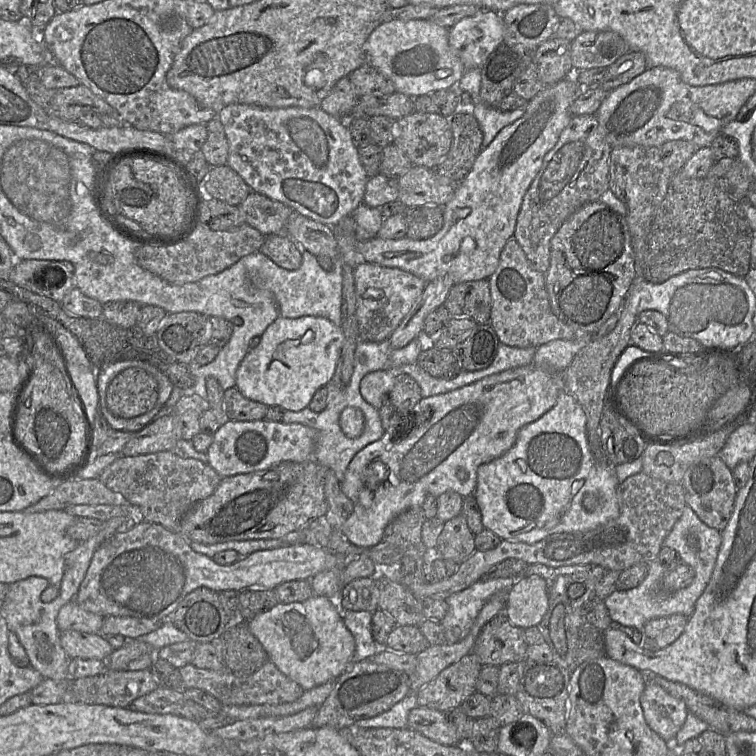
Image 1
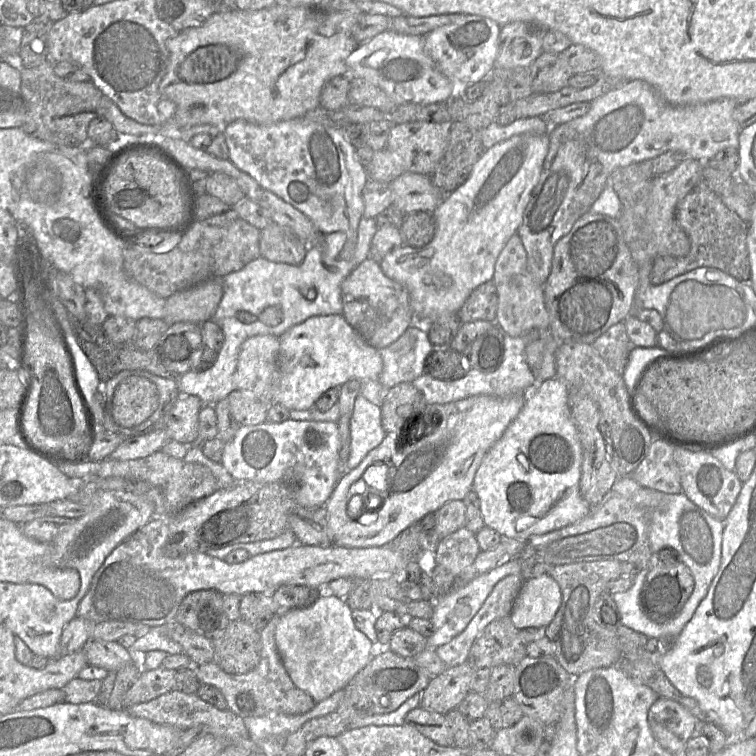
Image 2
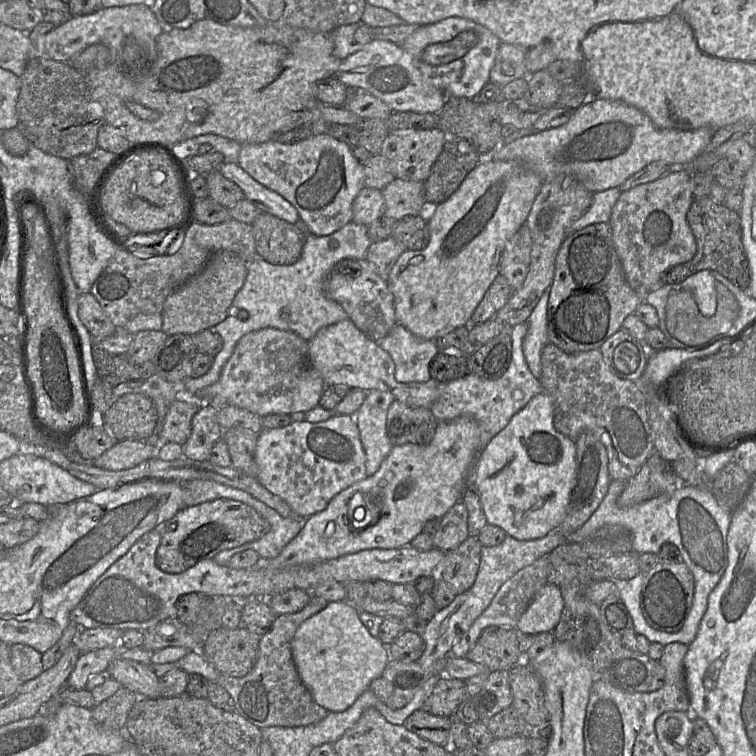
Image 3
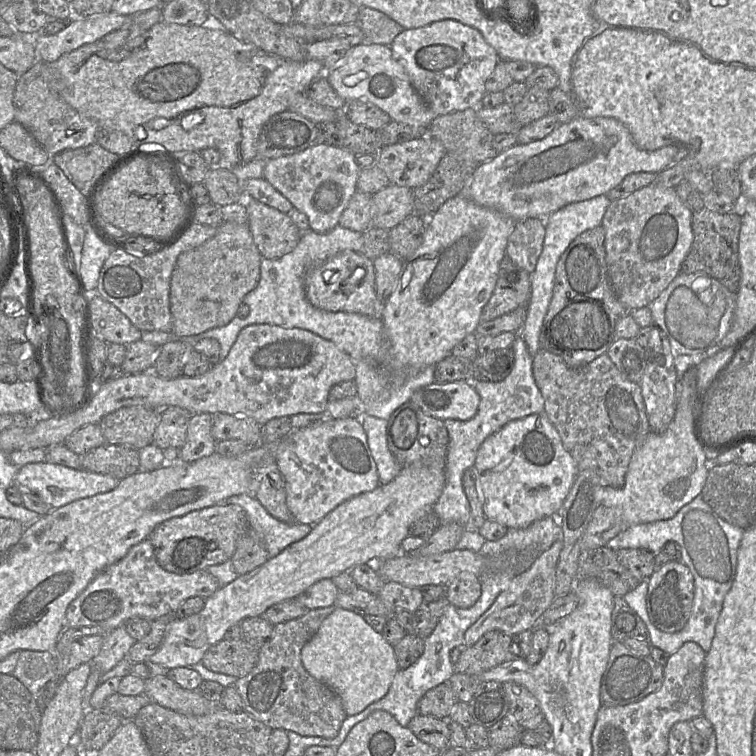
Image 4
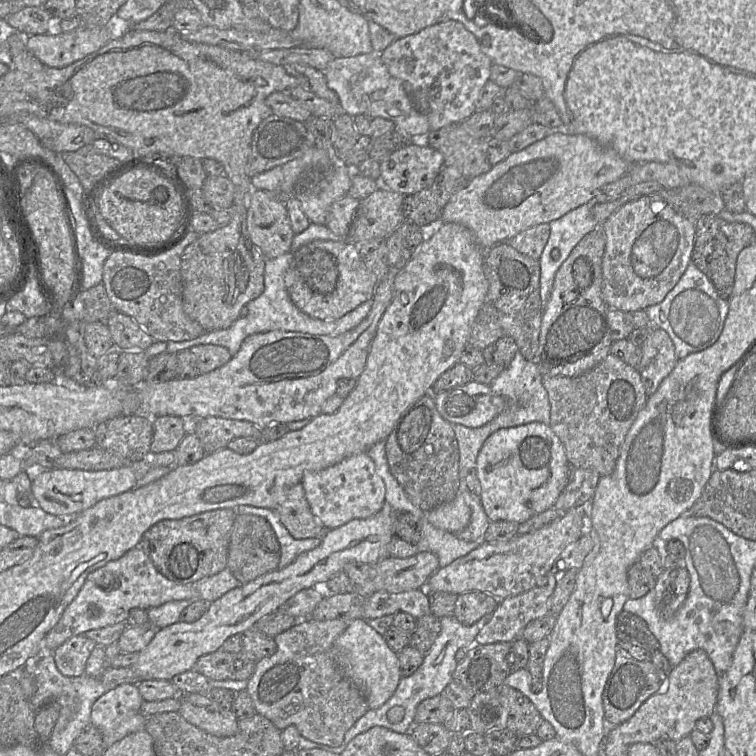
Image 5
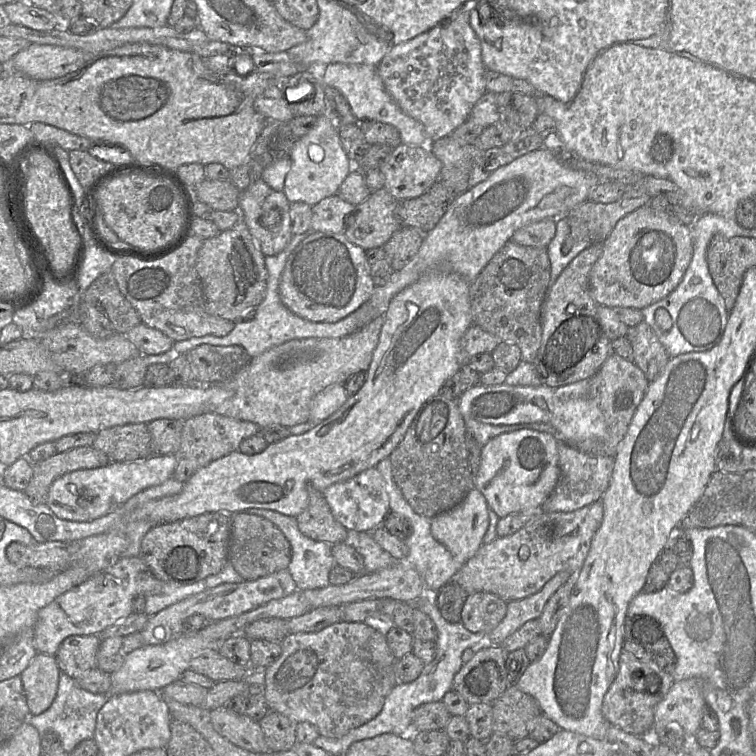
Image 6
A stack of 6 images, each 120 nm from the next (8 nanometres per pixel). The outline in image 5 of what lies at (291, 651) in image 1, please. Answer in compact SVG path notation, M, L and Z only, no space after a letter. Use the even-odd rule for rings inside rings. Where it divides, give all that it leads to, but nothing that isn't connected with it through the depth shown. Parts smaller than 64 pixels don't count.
M363 618L350 620L335 640L335 662L342 673L364 694L369 710L377 709L395 692L401 679L398 654L389 647L384 636Z

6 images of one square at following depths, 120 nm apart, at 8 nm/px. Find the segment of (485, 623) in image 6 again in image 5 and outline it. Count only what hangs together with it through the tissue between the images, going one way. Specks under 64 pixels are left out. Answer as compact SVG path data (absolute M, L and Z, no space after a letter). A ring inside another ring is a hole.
M465 592L457 595L454 615L462 624L472 625L484 615L492 614L501 600L486 592Z

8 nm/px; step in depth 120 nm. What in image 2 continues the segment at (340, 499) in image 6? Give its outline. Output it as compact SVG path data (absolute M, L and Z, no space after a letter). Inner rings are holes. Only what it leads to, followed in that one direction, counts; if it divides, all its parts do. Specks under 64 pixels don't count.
M288 419L281 423L264 422L258 425L241 426L234 437L225 443L220 463L235 481L292 484L294 498L298 505L309 509L318 509L324 507L339 478L342 476L342 463L339 452L340 436L337 423Z

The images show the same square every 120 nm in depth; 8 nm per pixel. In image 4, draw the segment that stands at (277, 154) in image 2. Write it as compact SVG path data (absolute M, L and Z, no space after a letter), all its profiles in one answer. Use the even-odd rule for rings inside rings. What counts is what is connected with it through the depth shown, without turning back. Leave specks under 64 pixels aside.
M318 143L299 153L267 160L263 178L307 216L309 230L326 233L338 225L342 212L357 191L361 169L355 157L341 146Z

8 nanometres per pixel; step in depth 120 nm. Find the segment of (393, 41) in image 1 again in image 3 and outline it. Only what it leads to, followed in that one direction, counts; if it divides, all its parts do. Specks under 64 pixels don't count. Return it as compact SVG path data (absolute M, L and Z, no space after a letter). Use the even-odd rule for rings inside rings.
M373 39L342 61L334 75L347 87L360 87L385 102L393 112L437 114L448 96L428 83L415 66L412 56L401 45Z

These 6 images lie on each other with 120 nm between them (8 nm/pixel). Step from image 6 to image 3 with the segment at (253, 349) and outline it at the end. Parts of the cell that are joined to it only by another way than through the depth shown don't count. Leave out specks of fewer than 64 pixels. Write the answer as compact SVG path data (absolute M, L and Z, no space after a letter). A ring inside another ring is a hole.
M350 221L330 235L306 237L300 258L291 265L273 265L261 257L249 262L246 280L231 306L231 311L245 309L249 318L241 321L230 313L225 320L211 328L221 336L223 348L214 357L213 364L205 375L189 378L180 384L181 397L186 395L196 399L197 394L215 384L238 341L250 332L275 328L294 332L309 341L320 329L349 319L344 309L326 295L325 280L330 270L339 262L364 259L371 243L368 226Z

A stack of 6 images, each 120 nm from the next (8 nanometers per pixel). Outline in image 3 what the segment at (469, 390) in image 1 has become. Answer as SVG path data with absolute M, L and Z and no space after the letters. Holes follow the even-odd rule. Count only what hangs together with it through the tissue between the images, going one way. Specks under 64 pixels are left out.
M460 416L451 421L438 422L429 444L393 446L373 475L343 489L324 510L303 520L300 532L277 557L264 560L264 567L274 575L294 565L313 564L367 549L392 549L410 545L422 532L428 519L441 518L462 499L468 471L479 453L480 430L473 418ZM357 492L364 495L365 503L367 499L377 499L381 508L374 510L373 505L366 505L365 509L359 507L355 518L360 520L368 515L369 521L360 528L353 528L348 519L348 505Z

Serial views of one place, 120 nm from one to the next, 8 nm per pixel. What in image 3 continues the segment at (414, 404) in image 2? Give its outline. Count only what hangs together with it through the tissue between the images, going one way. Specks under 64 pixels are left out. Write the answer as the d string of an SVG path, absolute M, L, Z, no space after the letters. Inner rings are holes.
M395 399L387 410L386 430L393 446L429 444L438 425L430 409L409 407Z

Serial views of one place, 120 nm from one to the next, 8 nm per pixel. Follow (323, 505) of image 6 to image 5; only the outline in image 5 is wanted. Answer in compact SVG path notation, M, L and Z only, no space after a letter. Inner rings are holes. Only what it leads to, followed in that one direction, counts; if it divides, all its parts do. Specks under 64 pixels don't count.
M300 483L287 489L284 500L274 511L296 539L322 538L328 530L312 513Z

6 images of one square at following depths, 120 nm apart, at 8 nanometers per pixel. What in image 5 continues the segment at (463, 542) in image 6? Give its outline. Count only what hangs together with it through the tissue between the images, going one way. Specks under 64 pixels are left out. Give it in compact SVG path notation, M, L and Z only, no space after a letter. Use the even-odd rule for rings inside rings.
M466 488L462 493L457 493L453 500L442 503L426 511L429 522L434 527L453 534L462 531L468 525L471 516L470 507L467 505L463 498L463 493L467 491L469 491L468 488Z

